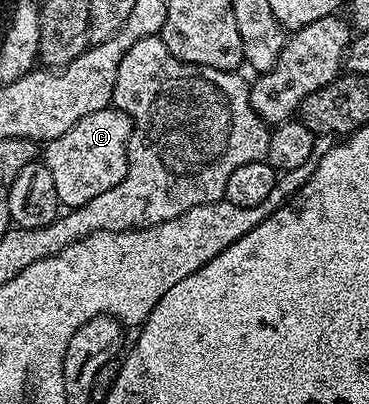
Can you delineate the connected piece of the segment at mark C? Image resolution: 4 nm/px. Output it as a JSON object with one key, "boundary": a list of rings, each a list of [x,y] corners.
{"boundary":[[[110,105],[99,109],[99,113],[87,113],[83,121],[75,121],[67,133],[60,135],[58,139],[48,140],[43,147],[43,162],[47,169],[51,169],[51,177],[55,181],[55,193],[58,204],[62,208],[72,209],[87,205],[99,193],[107,193],[107,189],[115,189],[123,177],[127,177],[127,165],[129,164],[129,138],[133,136],[133,120],[126,111],[119,111]]]}

